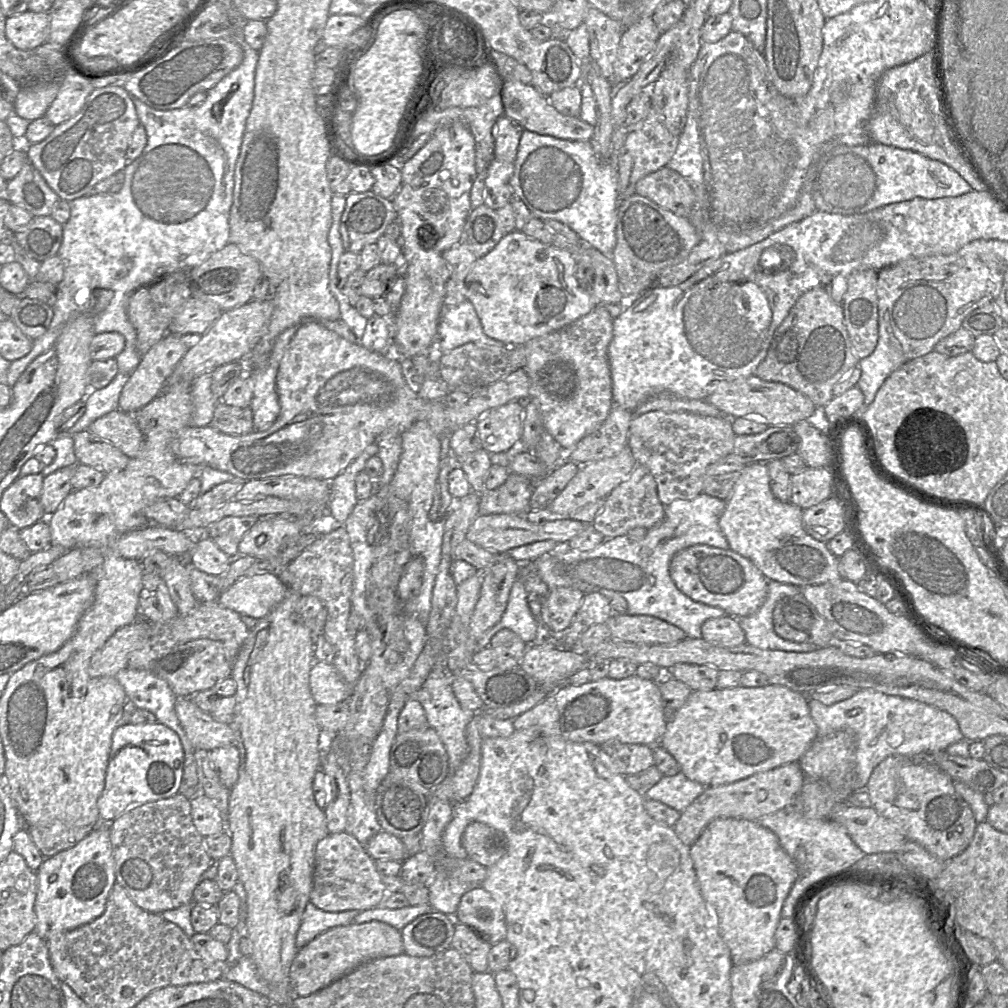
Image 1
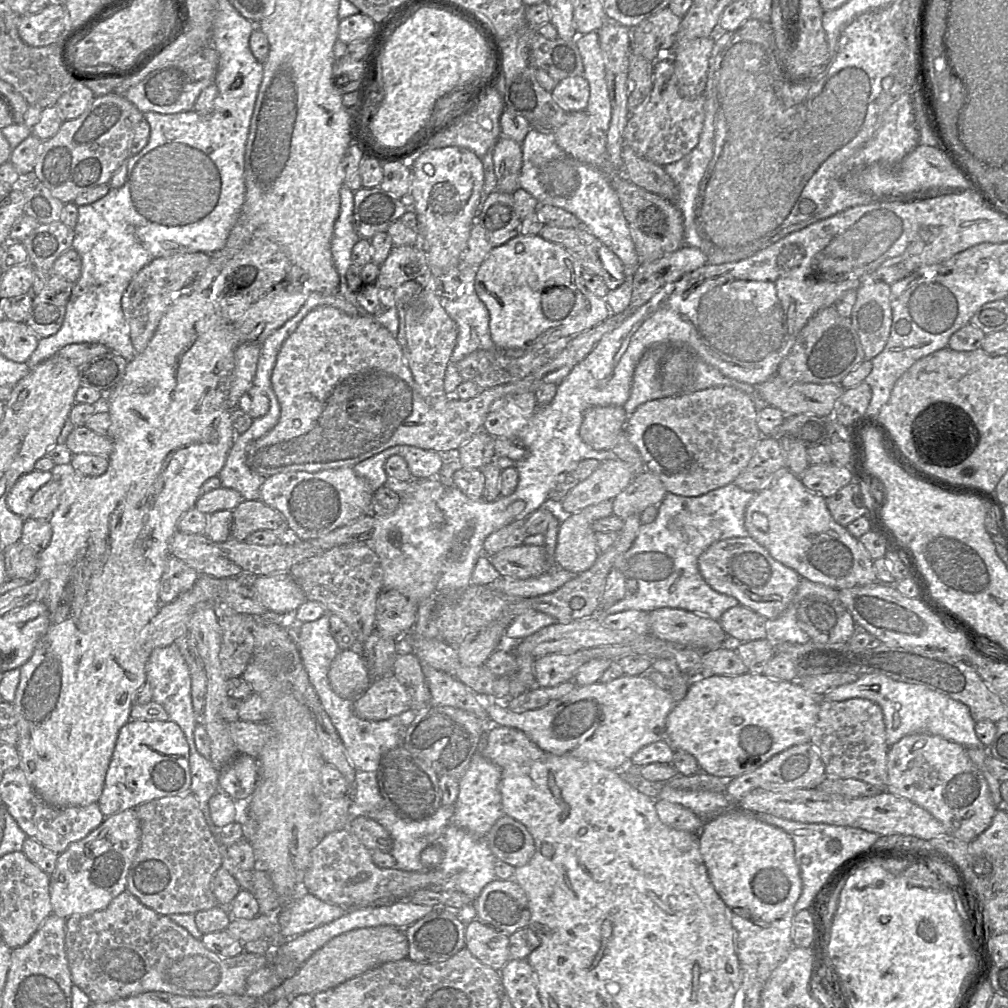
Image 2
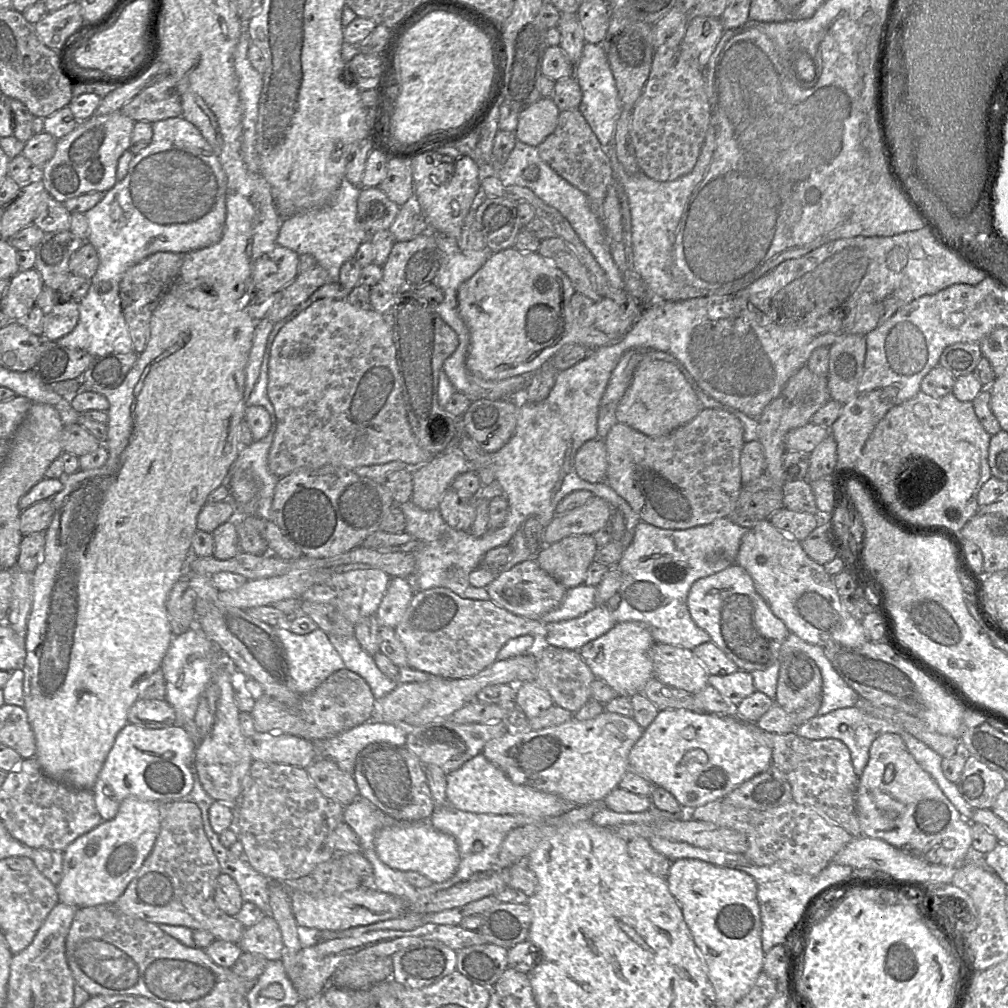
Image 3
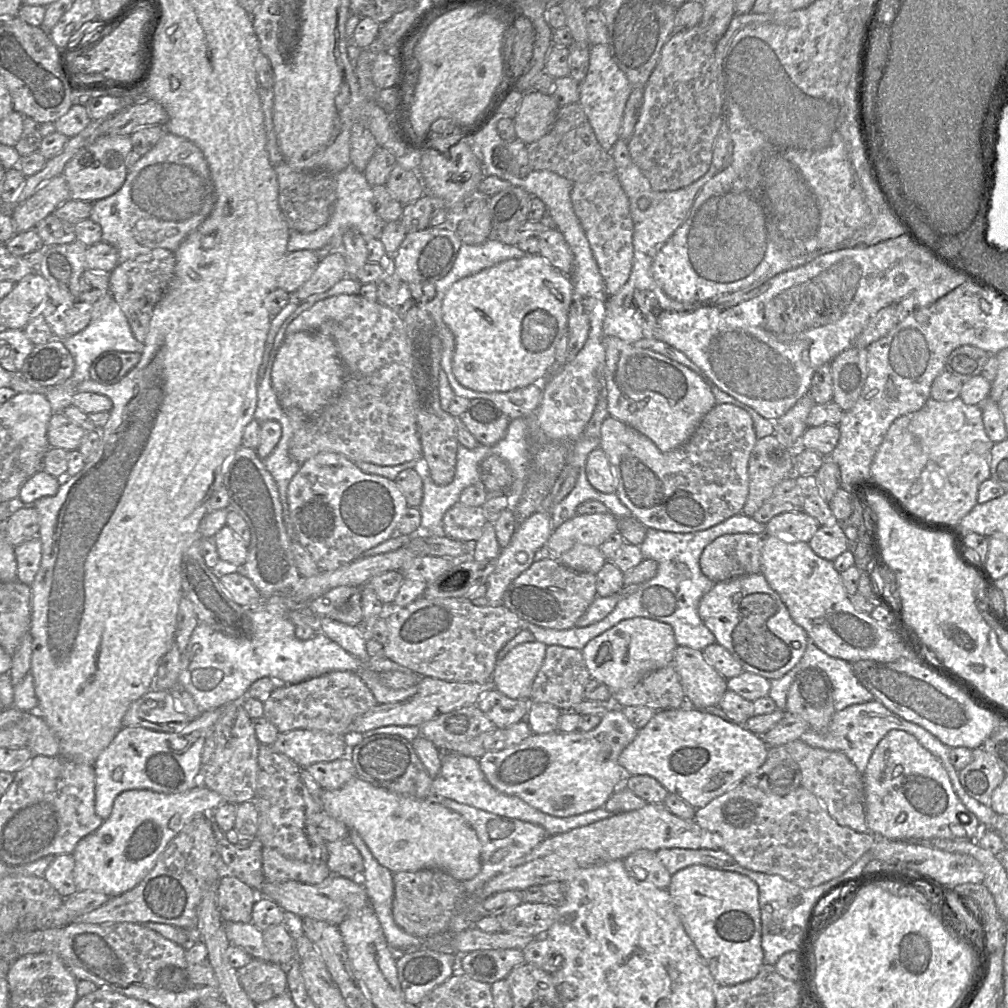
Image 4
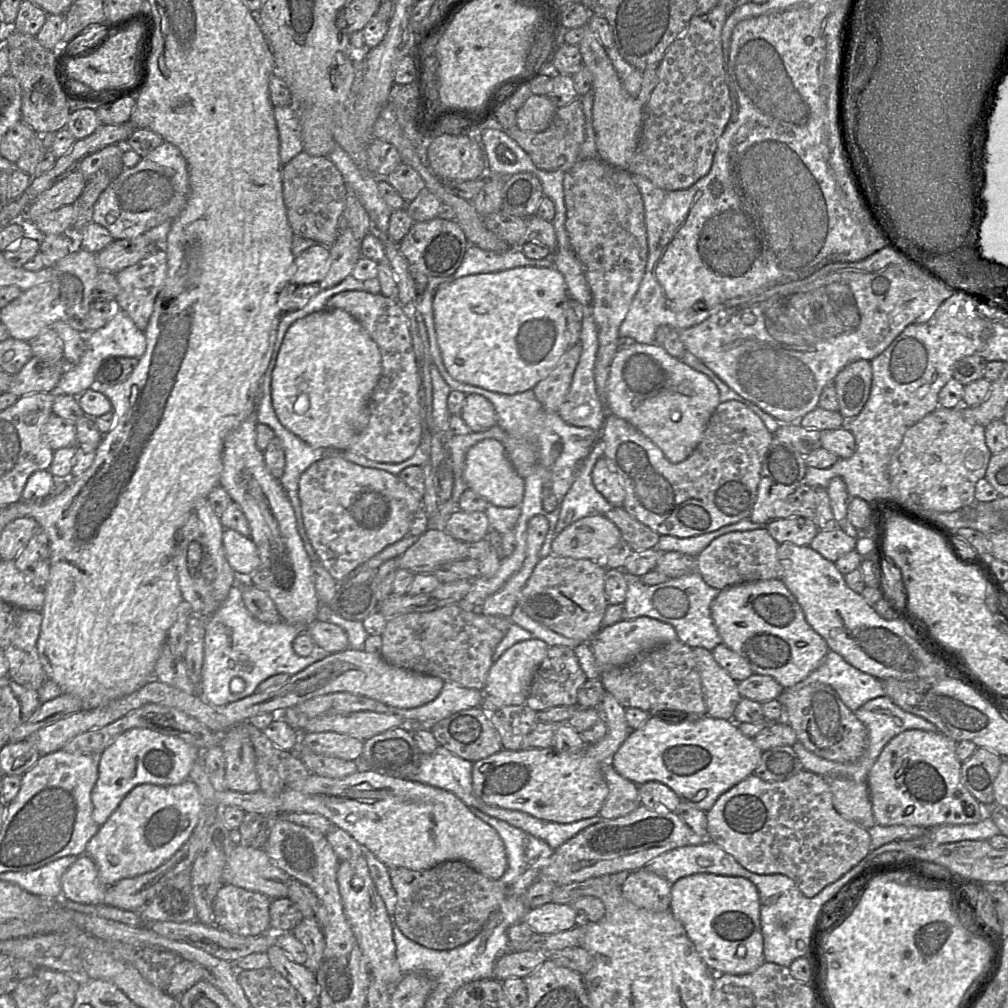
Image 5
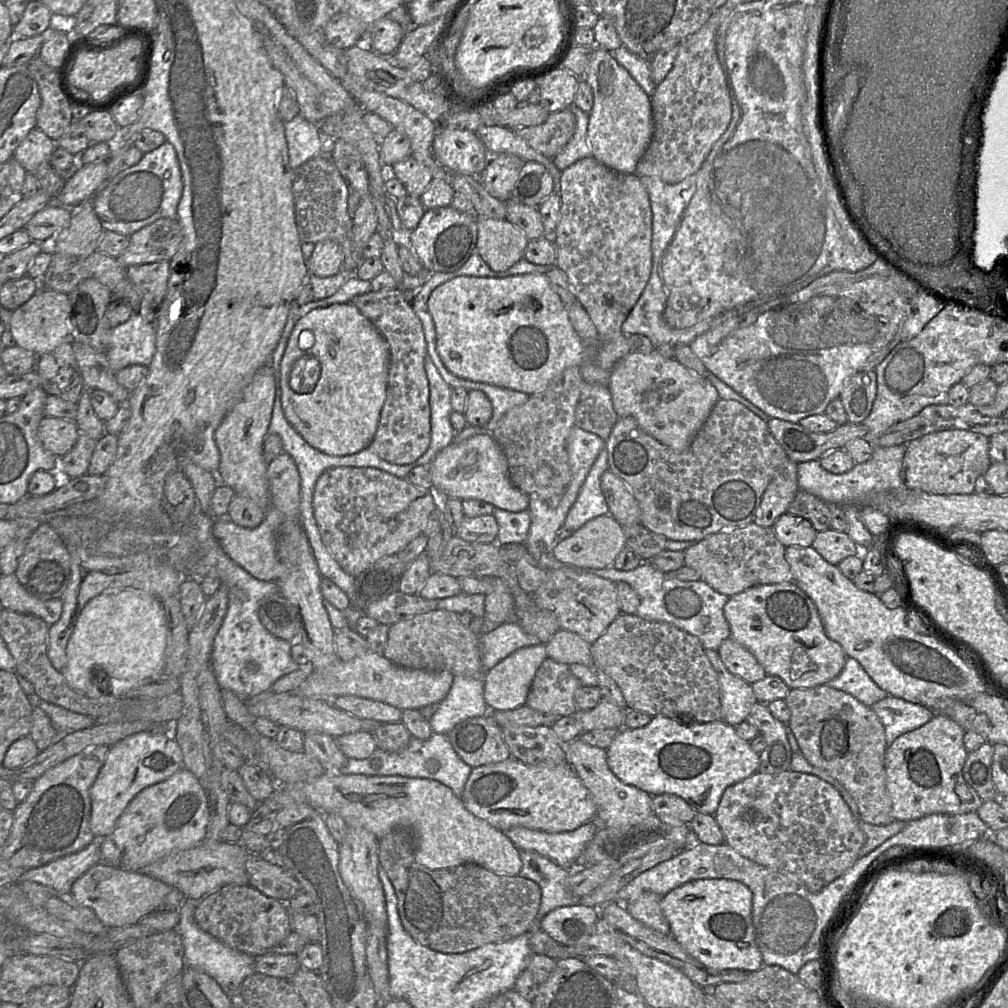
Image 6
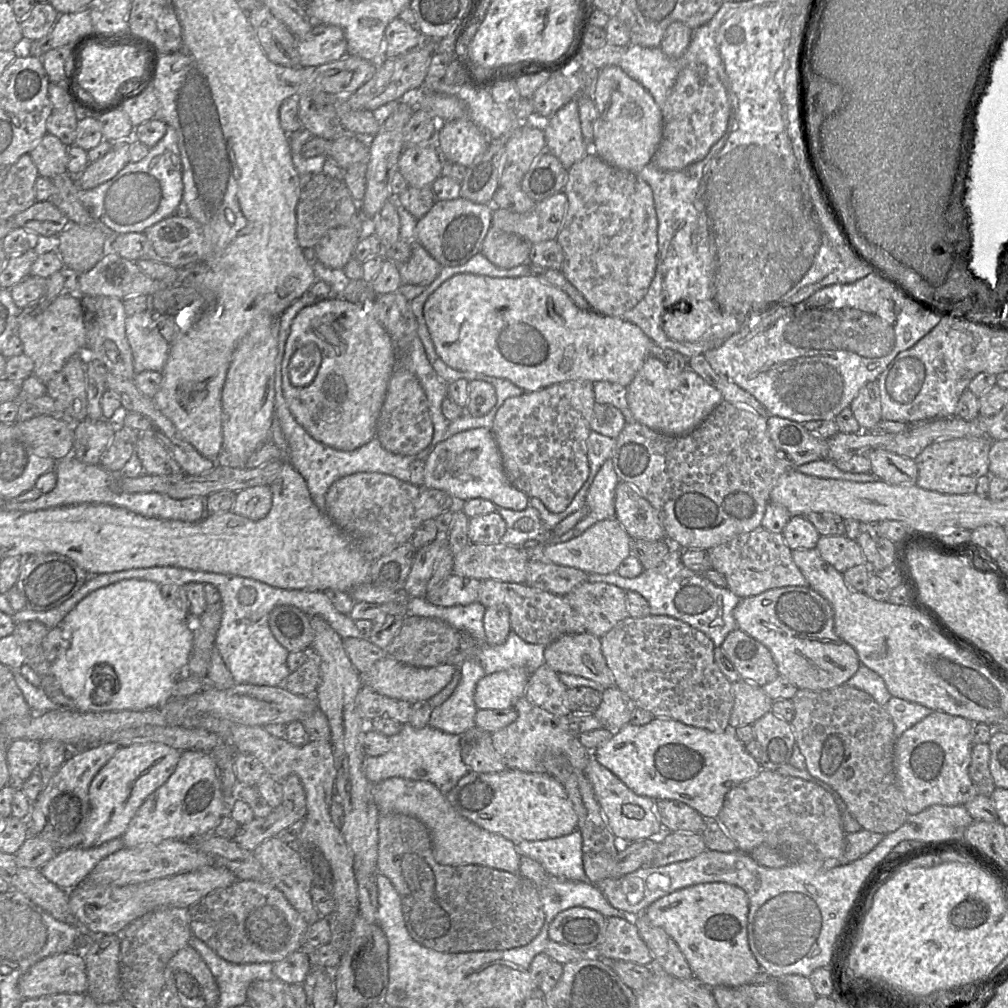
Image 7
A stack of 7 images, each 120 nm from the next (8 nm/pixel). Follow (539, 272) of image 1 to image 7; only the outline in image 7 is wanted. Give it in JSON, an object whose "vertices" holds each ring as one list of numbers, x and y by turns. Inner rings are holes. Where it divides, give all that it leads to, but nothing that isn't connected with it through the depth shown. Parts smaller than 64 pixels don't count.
{"vertices":[[455,275,428,297,423,314,435,351,448,366,506,379,524,392,575,380,606,381,627,387,650,355,652,343,637,325,621,317,582,310,565,291,536,276]]}

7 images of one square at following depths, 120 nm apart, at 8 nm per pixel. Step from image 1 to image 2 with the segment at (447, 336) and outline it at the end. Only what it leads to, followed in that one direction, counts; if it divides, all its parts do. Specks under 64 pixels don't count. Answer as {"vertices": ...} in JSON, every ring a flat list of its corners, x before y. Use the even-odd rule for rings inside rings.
{"vertices":[[460,261,457,265,457,277,461,281,462,294,454,300,440,298,447,314,456,322,458,335,451,361,458,362,477,350,500,350,493,343,489,331,489,314,485,305,478,298,474,290,474,278,478,266,466,266]]}

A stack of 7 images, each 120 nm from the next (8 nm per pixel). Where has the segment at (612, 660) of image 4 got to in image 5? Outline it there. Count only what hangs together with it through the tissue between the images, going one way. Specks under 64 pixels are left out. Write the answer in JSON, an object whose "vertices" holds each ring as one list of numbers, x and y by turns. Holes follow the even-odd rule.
{"vertices":[[641,616,604,627,588,643,603,673,604,669,629,664,643,653,676,639,678,639,677,633,672,625]]}

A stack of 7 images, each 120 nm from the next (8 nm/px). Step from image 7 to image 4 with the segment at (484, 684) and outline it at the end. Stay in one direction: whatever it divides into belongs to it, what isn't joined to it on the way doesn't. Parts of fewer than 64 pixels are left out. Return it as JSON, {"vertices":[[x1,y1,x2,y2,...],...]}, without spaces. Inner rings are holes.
{"vertices":[[534,641,517,645,496,663,491,682,511,699,529,700,531,688,546,655,547,645]]}

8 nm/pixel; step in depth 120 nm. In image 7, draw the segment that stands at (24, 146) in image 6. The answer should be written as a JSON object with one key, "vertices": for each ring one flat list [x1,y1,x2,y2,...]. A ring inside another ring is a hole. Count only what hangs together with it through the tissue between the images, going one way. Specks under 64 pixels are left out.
{"vertices":[[49,133,41,139,29,153,39,176,53,179,59,174,67,172,68,153,65,144,56,136]]}

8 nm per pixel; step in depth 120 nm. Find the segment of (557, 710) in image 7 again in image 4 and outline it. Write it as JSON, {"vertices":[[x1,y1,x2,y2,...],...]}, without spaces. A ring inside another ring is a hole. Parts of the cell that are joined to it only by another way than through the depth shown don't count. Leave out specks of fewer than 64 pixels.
{"vertices":[[559,645,547,646,545,659,534,679,529,701,549,703,562,711,571,711,585,699,585,687,590,677,582,651]]}

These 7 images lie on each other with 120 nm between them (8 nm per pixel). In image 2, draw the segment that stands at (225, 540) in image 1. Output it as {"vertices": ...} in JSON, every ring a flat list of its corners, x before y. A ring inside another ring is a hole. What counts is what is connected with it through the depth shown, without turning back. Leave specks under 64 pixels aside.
{"vertices":[[242,500,232,511,231,538,245,541,258,530,272,530,288,539,291,537,286,521,277,511,261,500]]}

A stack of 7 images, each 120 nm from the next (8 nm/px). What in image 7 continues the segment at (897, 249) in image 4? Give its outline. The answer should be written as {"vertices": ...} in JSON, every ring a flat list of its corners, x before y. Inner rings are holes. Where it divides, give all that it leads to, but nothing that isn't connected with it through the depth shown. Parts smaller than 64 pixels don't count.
{"vertices":[[874,269,854,283,832,284,823,287,798,304,776,304,759,313,750,314,738,332,730,336,721,346,711,349,703,355,716,373,752,394,765,407,770,416,790,419,801,424,812,420,834,420,843,409,850,407,865,384,876,381,900,352,914,346,939,323,940,318,941,315,938,312,910,297,896,283]]}

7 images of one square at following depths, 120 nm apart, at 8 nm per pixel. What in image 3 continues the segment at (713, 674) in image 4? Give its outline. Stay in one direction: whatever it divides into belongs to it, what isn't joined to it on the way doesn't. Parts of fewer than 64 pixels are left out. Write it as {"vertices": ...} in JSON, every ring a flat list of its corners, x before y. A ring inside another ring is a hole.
{"vertices":[[653,644,649,657,655,677,669,686,696,694,708,685,709,673,691,650]]}

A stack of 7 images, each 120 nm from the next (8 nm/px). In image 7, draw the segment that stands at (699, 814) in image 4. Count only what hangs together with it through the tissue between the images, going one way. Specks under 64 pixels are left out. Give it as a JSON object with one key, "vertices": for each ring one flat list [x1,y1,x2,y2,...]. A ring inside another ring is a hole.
{"vertices":[[761,769,756,776,733,787,726,794,717,820,741,852,751,853,761,844,777,849,790,862,800,862,820,870,841,865,845,851,845,832,839,808,832,795,819,785,801,778]]}

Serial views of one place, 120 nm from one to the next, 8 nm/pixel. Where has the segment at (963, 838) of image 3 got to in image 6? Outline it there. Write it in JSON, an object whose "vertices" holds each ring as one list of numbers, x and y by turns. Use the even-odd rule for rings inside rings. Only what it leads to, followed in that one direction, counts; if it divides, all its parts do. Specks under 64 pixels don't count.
{"vertices":[[935,713,929,722,900,735,887,747,886,788,895,820,909,822,931,814,976,812,984,803,962,774,968,756,963,742,965,732,949,716]]}

